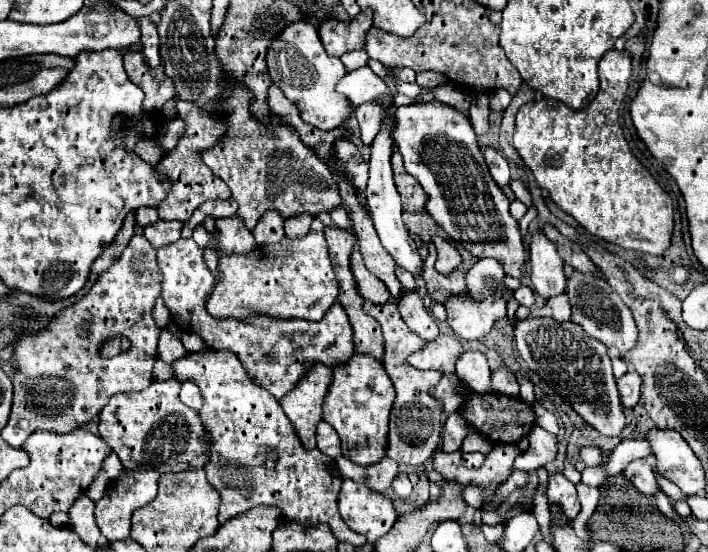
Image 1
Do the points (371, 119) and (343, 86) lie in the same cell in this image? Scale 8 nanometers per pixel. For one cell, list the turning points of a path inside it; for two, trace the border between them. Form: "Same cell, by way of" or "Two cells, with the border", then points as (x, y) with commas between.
Two cells, with the border (354, 109), (361, 106), (361, 104), (376, 101), (376, 99), (387, 100)

